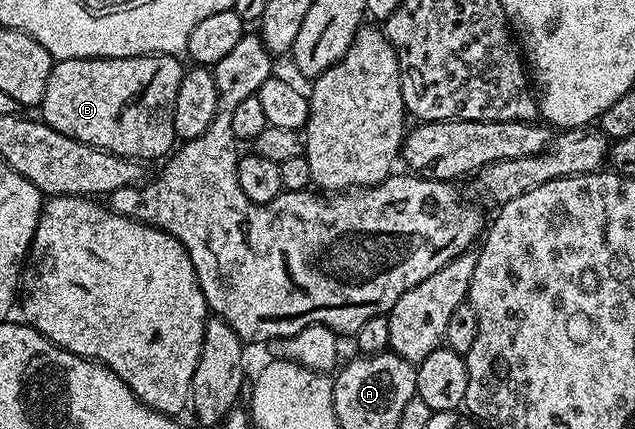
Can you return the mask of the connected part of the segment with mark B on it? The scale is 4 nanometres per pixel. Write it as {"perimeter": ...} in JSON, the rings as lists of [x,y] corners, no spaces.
{"perimeter":[[[139,55],[129,59],[62,59],[52,64],[50,81],[38,108],[43,122],[90,147],[125,155],[127,159],[145,161],[167,156],[177,142],[174,129],[174,105],[186,70],[174,55]]]}

